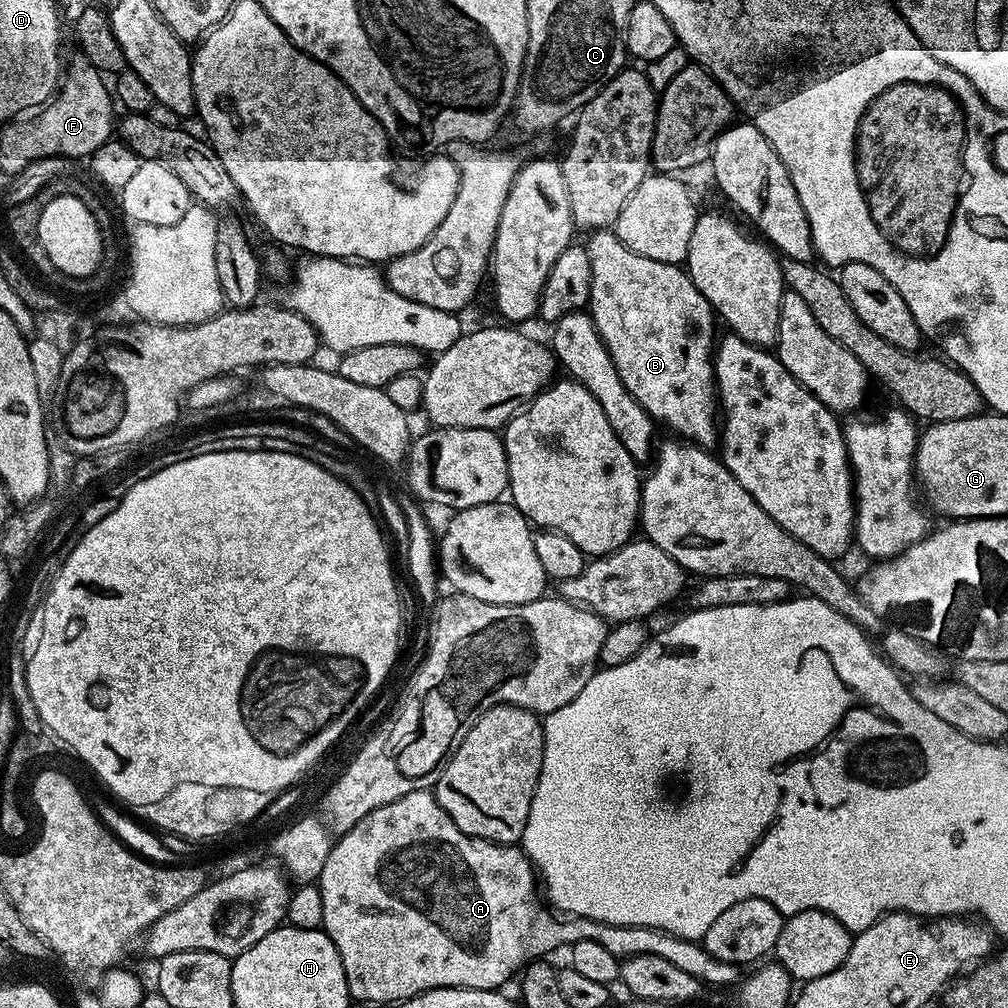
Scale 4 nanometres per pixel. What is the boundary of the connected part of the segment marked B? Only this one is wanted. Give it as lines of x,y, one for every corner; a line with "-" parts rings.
612,230
593,232
587,239
586,247
590,254
590,274
592,275
590,298
588,299
587,307
590,309
594,326
598,326
598,334
602,334
602,342
606,342
606,346
610,350
610,358
614,362
614,366
618,366
618,375
622,378
622,383
626,386
626,390
630,390
630,394
634,394
634,398
638,398
638,402
652,416
653,421
657,425
663,426
665,424
672,431
669,433
701,446
712,446
715,440
717,443
718,397
716,395
714,349
718,343
718,331
716,332
718,317
712,310
712,304
706,302
706,298
702,298
698,286
694,286
694,282
689,278
687,271
681,265
654,262
654,258
642,258
638,254
634,254
634,250
626,247
617,238
615,231

